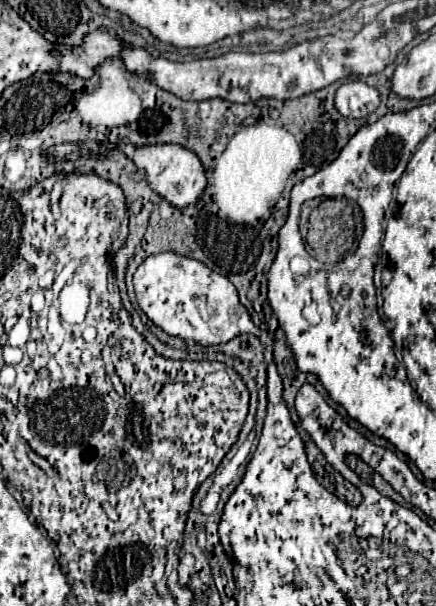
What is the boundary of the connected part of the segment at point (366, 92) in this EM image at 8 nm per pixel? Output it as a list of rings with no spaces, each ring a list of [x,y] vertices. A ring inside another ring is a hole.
[[[363,80],[345,82],[335,94],[335,108],[345,118],[365,118],[379,106],[379,92]]]

